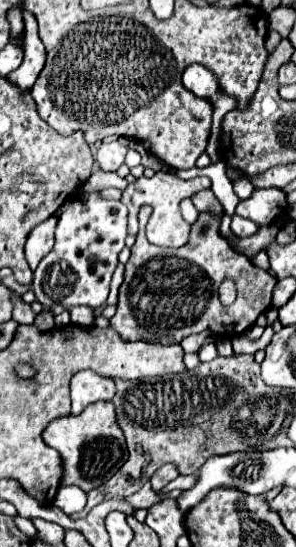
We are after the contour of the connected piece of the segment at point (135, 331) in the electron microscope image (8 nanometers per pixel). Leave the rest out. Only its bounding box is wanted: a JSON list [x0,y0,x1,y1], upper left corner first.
[109,207,277,343]

